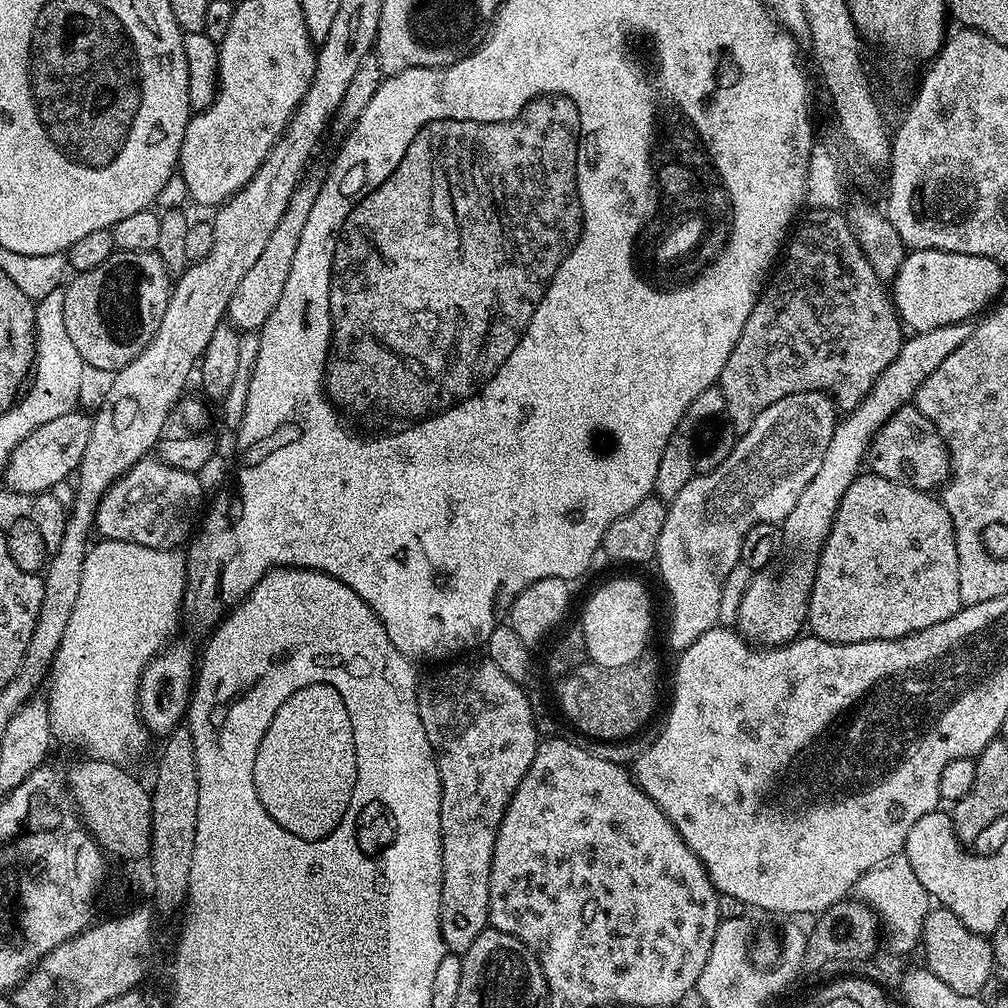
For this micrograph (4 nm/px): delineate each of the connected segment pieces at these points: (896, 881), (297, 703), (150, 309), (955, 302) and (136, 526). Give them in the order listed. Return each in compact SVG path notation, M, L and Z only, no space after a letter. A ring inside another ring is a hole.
M903 853L892 855L886 862L868 870L857 882L854 892L881 920L885 945L888 944L894 953L908 954L919 949L923 941L924 920L931 912L932 900Z
M329 684L306 686L290 694L290 698L282 702L282 710L274 714L274 722L270 722L254 758L254 786L262 806L266 806L266 810L273 814L300 812L299 836L304 840L320 840L323 836L329 836L338 822L342 822L346 806L350 806L350 798L354 794L357 774L354 730L350 730L350 714L346 714L346 702L342 702L342 694L338 694L338 690Z
M117 250L110 258L106 258L106 262L102 262L102 266L94 266L94 270L73 275L64 288L66 331L70 333L78 354L82 354L85 365L89 369L97 368L100 372L115 374L130 362L134 362L134 358L138 358L138 354L142 354L144 347L154 338L162 322L162 314L166 314L172 286L173 281L170 279L168 267L164 265L156 251L121 252Z
M917 248L905 255L901 268L890 281L890 295L901 325L905 329L912 328L908 330L913 333L925 332L938 326L971 321L971 316L979 317L1003 290L1004 272L1002 265L990 258Z
M149 454L134 466L130 466L130 470L126 470L124 476L118 477L106 490L96 511L94 528L106 540L134 542L138 546L176 550L193 535L198 524L198 517L201 515L200 503L203 502L204 496L206 496L206 490L201 486L197 473L178 470L167 460Z

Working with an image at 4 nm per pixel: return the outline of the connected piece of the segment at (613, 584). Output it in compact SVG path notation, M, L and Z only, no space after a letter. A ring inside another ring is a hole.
M628 576L608 580L585 602L582 627L591 663L603 668L635 664L645 655L644 647L652 632L652 600L647 590Z

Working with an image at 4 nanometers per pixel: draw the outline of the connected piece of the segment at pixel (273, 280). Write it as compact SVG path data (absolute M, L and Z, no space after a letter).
M305 175L296 189L290 194L290 202L286 206L286 214L274 226L270 239L262 250L262 255L246 270L242 282L238 282L238 290L230 298L230 306L226 317L227 323L243 332L259 332L260 327L274 314L274 306L278 306L278 298L282 298L282 289L286 287L286 278L290 278L290 266L294 266L294 254L298 250L298 242L302 238L302 230L306 230L306 222L310 219L310 210L314 210L314 202L318 202L318 194L322 180L318 175Z

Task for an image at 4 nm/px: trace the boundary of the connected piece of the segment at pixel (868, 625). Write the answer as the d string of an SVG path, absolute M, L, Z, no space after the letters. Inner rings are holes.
M861 474L856 477L846 494L842 494L842 502L836 511L828 537L820 548L816 562L816 577L812 580L812 593L808 596L807 627L811 635L822 638L831 644L849 644L850 642L866 642L867 640L897 640L915 632L926 630L938 622L946 622L962 605L958 594L958 546L956 545L956 530L952 521L952 512L931 492L914 490L914 486L902 486L898 482L890 482L890 478Z

